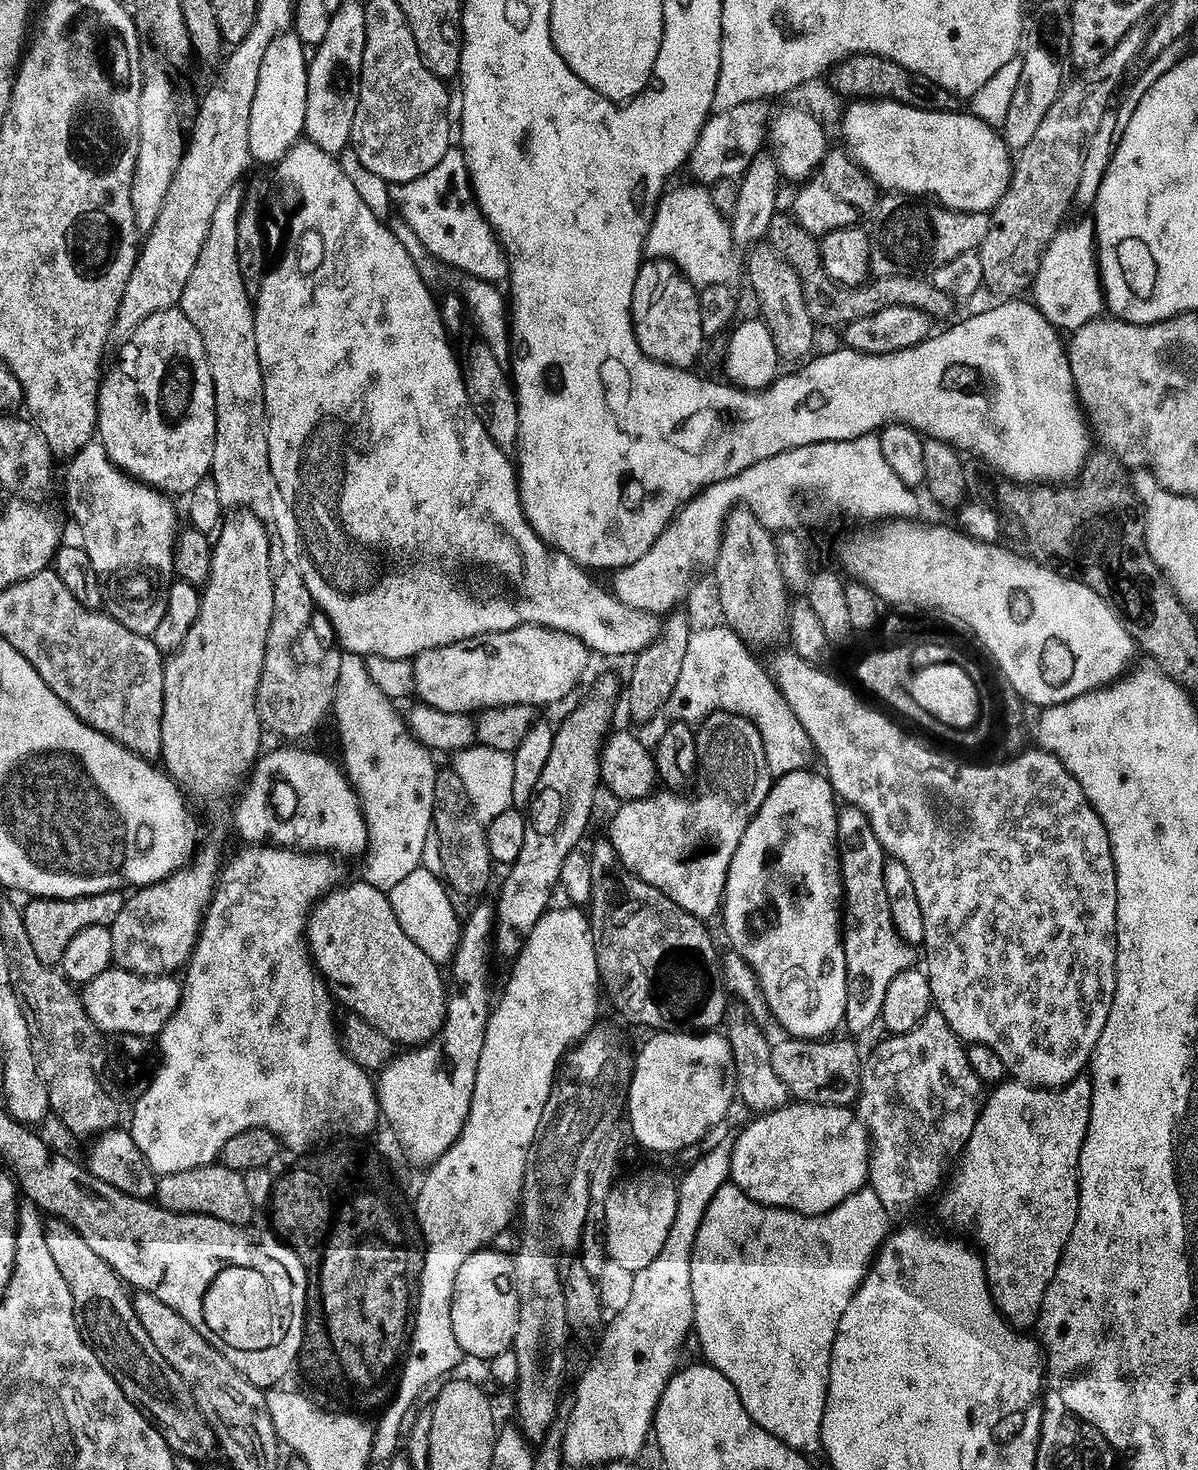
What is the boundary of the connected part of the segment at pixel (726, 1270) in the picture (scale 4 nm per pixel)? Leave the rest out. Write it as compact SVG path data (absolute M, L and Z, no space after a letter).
M871 1190L851 1198L841 1208L836 1209L831 1218L801 1218L796 1214L770 1214L769 1209L755 1204L744 1192L731 1191L728 1193L725 1191L716 1197L711 1208L708 1209L703 1226L699 1229L701 1232L695 1245L695 1259L692 1261L693 1298L696 1308L694 1332L697 1337L700 1335L700 1344L704 1347L705 1358L708 1359L705 1361L711 1367L718 1369L732 1383L734 1390L738 1390L742 1406L746 1406L752 1421L774 1438L787 1444L789 1448L804 1454L809 1451L807 1448L812 1448L815 1444L817 1447L821 1443L822 1433L826 1427L826 1409L830 1404L834 1353L842 1336L842 1325L853 1311L856 1294L867 1280L869 1272L874 1267L874 1261L879 1257L893 1231L893 1221L885 1210L883 1202L878 1198L878 1194Z

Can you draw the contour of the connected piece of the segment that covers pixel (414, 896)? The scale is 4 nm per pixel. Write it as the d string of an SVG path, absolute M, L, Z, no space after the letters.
M429 871L416 872L405 883L391 889L390 899L392 909L402 926L406 930L406 938L418 946L425 954L441 966L451 965L461 948L462 925L456 917L456 908L452 905L449 889L439 875Z

